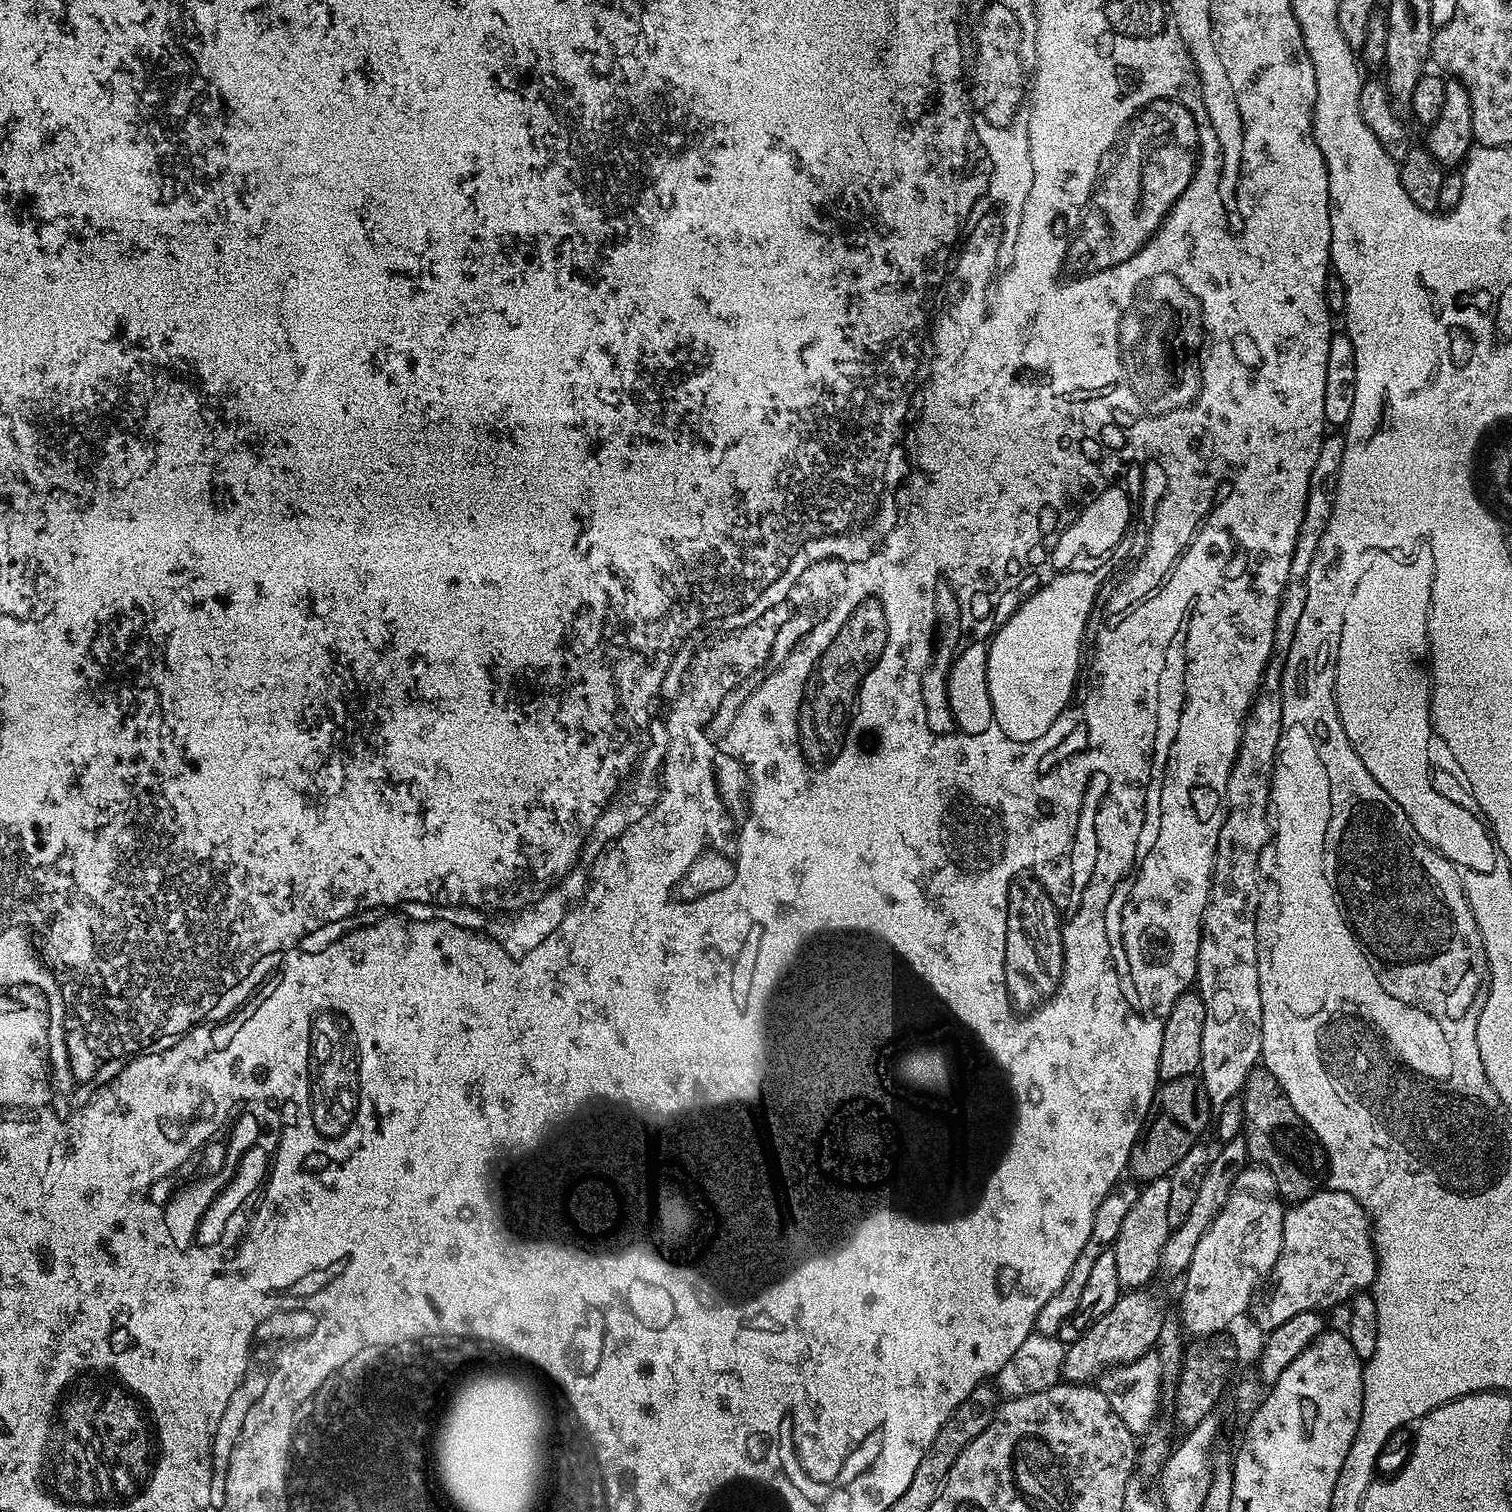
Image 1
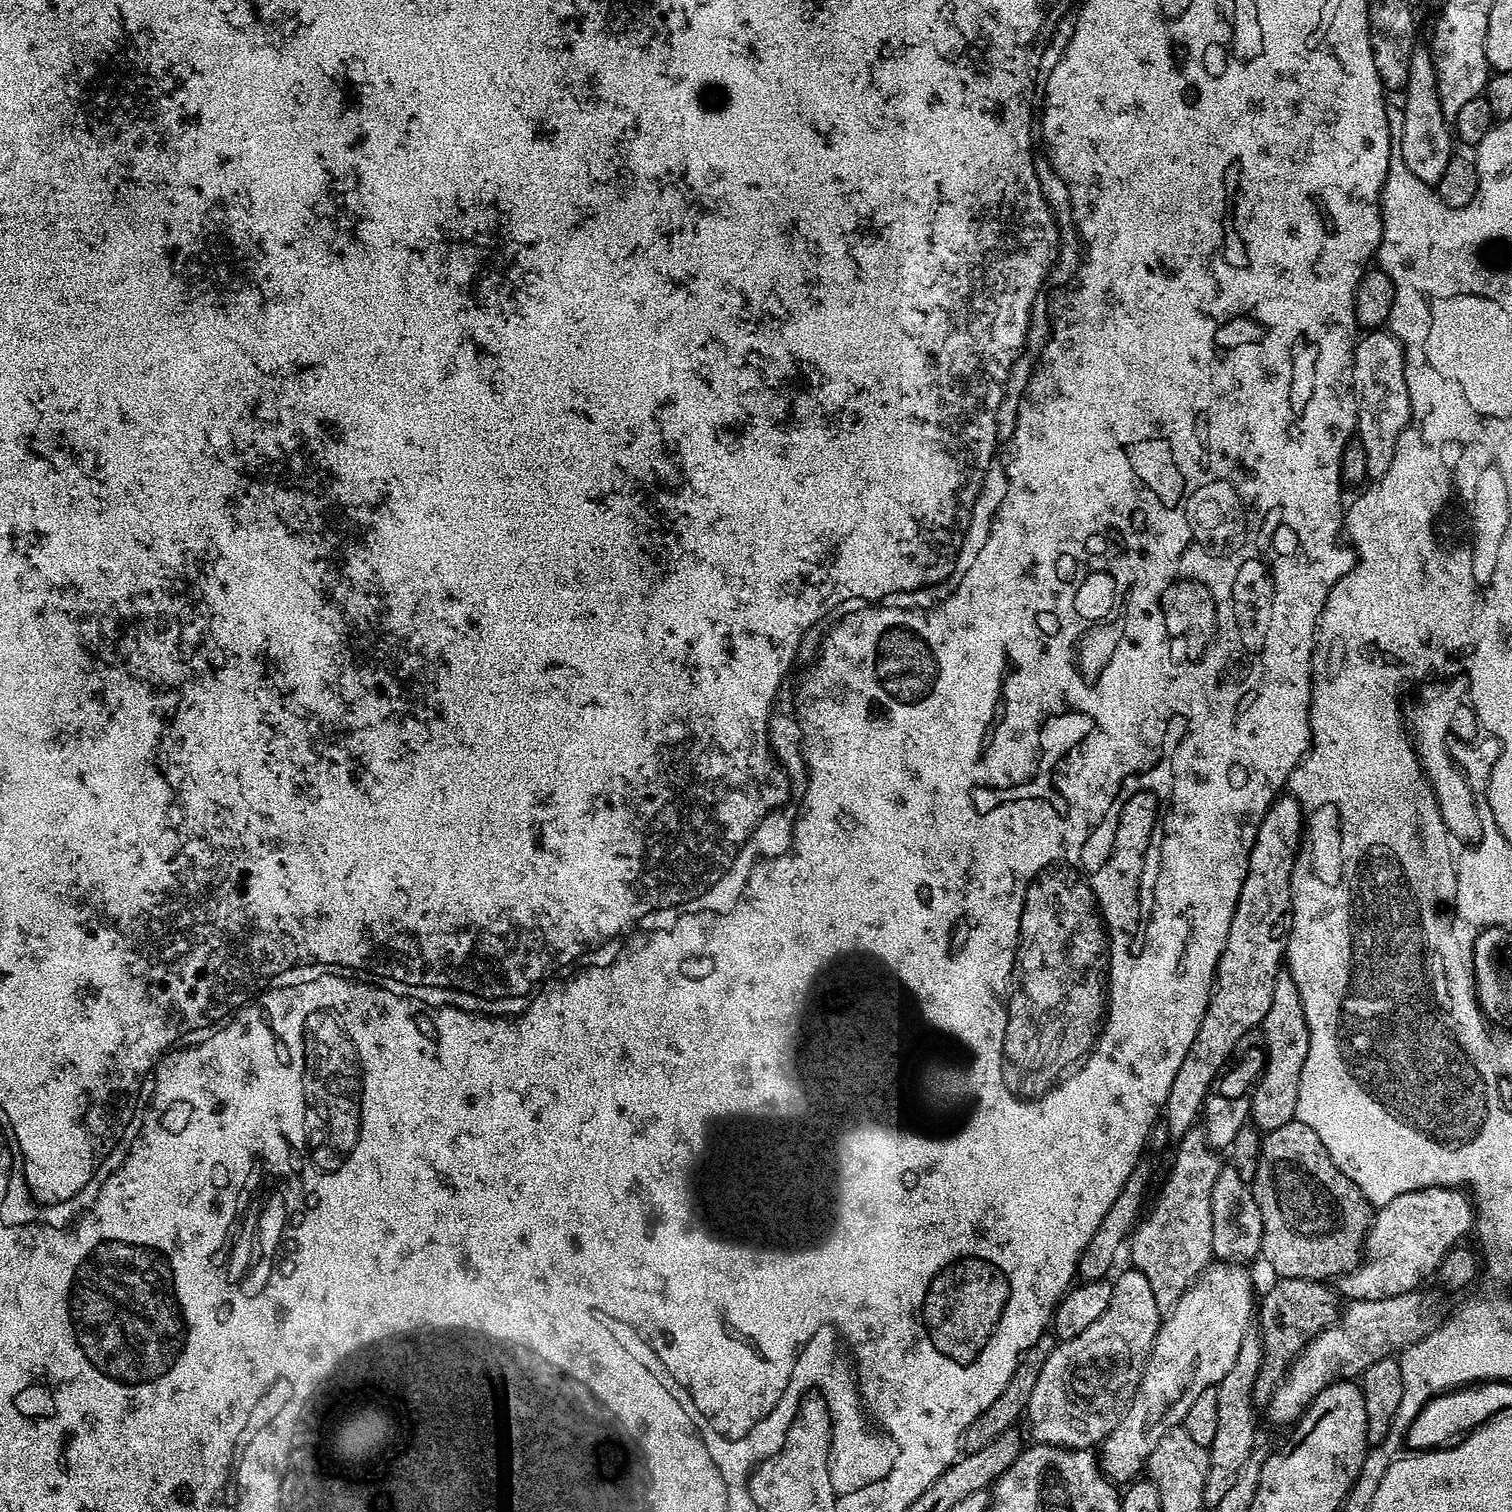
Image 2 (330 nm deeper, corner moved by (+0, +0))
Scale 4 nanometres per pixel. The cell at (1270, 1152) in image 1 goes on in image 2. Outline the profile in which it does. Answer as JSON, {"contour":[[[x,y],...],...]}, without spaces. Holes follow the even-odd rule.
{"contour":[[[1293,1118],[1261,1139],[1258,1170],[1250,1187],[1264,1227],[1259,1255],[1276,1271],[1277,1277],[1328,1282],[1331,1276],[1339,1278],[1360,1265],[1364,1240],[1374,1219],[1374,1205],[1334,1166],[1330,1154],[1326,1154],[1326,1146],[1322,1146],[1322,1138],[1310,1126]]]}

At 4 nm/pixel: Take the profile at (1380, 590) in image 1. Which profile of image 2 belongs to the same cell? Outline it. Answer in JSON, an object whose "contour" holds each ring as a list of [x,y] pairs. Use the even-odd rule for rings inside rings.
{"contour":[[[1421,687],[1418,694],[1420,695],[1420,701],[1413,706],[1412,716],[1410,712],[1410,732],[1414,737],[1416,754],[1420,758],[1420,763],[1424,765],[1424,775],[1431,782],[1436,800],[1440,803],[1442,822],[1448,827],[1450,834],[1458,834],[1466,837],[1482,834],[1480,820],[1476,820],[1476,808],[1472,808],[1473,796],[1468,796],[1468,788],[1464,788],[1464,784],[1468,780],[1459,766],[1452,761],[1452,753],[1446,750],[1446,745],[1444,744],[1444,728],[1448,728],[1448,716],[1452,716],[1452,704],[1456,704],[1456,692],[1444,692],[1444,688]]]}

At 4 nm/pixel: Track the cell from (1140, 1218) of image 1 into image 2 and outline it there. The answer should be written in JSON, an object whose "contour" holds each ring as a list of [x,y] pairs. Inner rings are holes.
{"contour":[[[1135,1270],[1127,1271],[1112,1280],[1110,1306],[1106,1306],[1106,1314],[1102,1314],[1102,1318],[1098,1318],[1098,1322],[1092,1323],[1087,1330],[1082,1330],[1078,1338],[1059,1341],[1050,1358],[1046,1358],[1026,1409],[1028,1432],[1035,1443],[1055,1448],[1092,1450],[1103,1445],[1114,1426],[1118,1426],[1118,1422],[1122,1422],[1128,1413],[1162,1323],[1162,1310],[1158,1302],[1154,1302],[1154,1290],[1150,1290],[1150,1282],[1146,1282],[1144,1275]]]}

